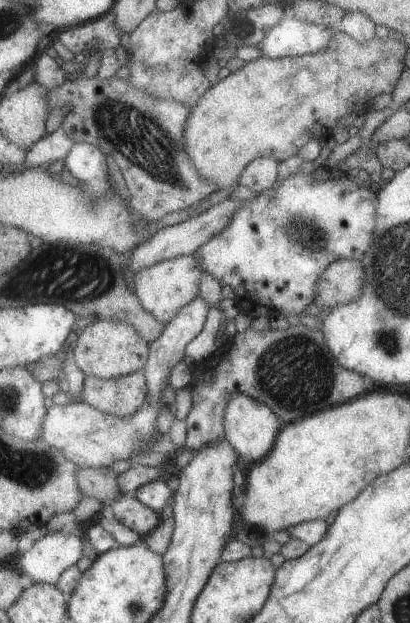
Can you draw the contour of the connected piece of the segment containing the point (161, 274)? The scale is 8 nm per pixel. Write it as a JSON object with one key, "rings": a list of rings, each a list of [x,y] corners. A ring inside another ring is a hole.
{"rings":[[[180,255],[140,270],[134,274],[134,284],[142,308],[161,323],[169,323],[183,306],[197,297],[200,273],[192,255]]]}

